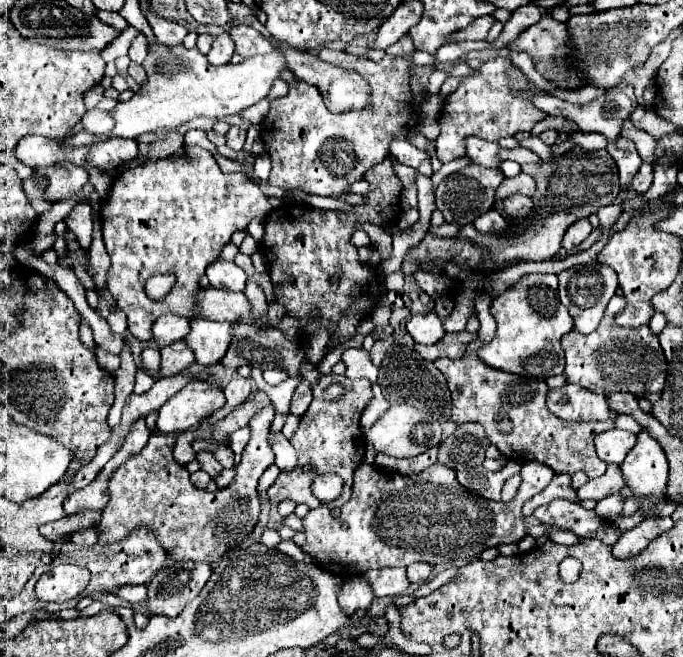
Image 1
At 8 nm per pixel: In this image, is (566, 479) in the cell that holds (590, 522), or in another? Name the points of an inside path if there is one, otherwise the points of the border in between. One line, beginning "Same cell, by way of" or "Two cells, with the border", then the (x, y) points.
Two cells, with the border (533, 514), (539, 507), (548, 505), (550, 502), (557, 501), (557, 499), (564, 499), (570, 502), (580, 503)

